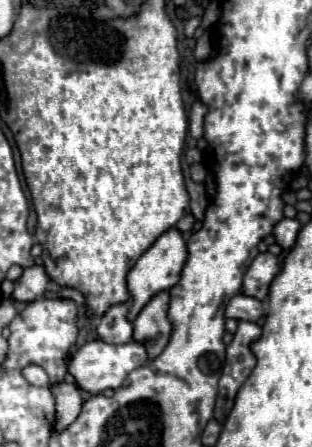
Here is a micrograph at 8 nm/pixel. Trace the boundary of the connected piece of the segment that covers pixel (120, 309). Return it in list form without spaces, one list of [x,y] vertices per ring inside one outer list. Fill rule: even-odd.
[[[128,304],[112,306],[100,320],[98,334],[104,342],[124,344],[134,336],[134,324],[128,320]]]

